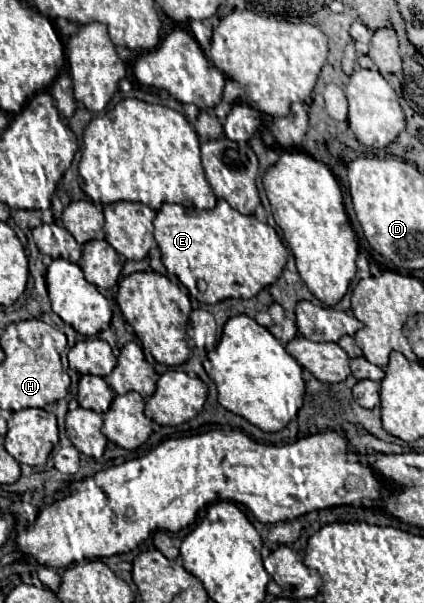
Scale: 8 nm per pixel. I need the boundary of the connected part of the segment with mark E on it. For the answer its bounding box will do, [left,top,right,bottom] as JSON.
[154,199,288,305]

